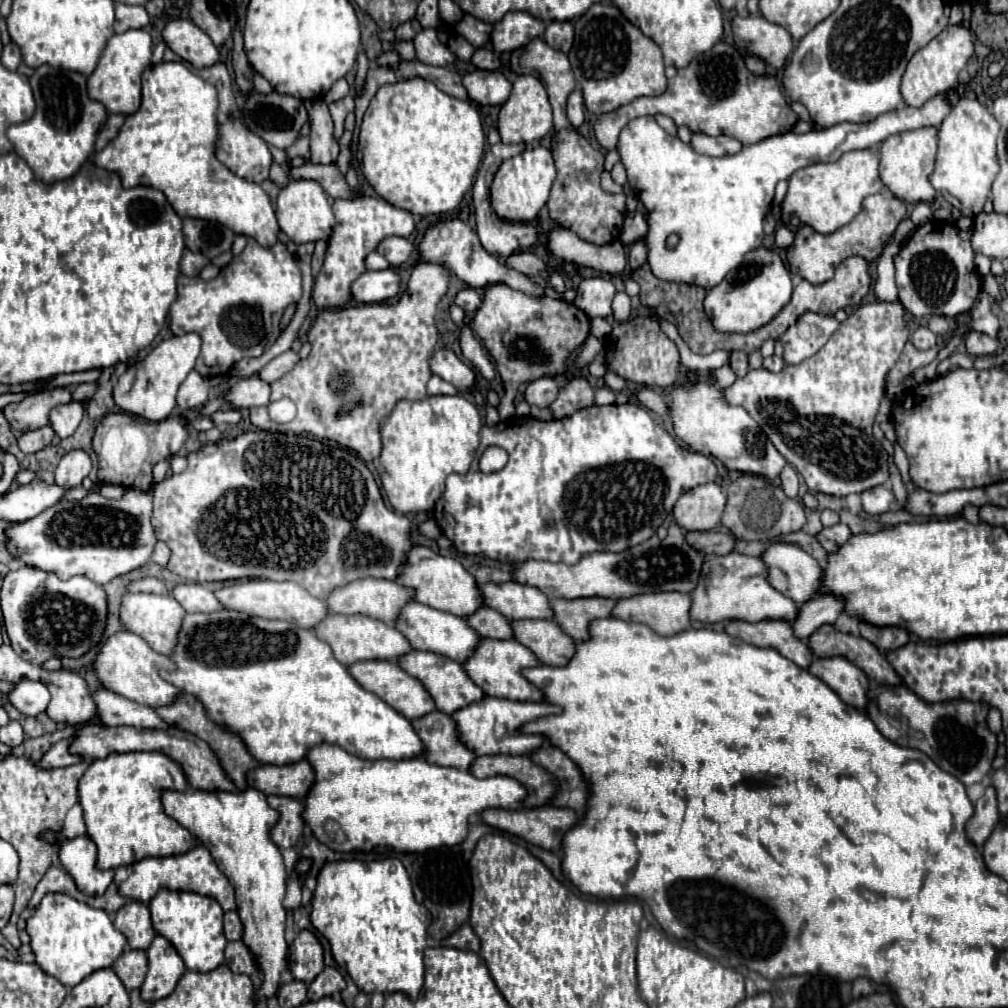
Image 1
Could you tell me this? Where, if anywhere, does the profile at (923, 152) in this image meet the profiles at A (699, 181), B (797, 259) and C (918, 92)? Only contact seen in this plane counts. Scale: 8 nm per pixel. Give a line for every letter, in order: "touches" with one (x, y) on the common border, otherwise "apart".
A: touches (907, 131)
B: touches (897, 197)
C: apart

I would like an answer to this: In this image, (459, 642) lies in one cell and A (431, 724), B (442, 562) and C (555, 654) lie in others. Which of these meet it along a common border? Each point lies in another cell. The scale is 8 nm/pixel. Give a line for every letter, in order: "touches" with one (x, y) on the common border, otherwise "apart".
A: apart
B: touches (438, 608)
C: apart

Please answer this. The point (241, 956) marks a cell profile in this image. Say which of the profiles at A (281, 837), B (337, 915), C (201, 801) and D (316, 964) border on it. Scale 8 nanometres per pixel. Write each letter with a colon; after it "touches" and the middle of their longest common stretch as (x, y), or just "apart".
A: apart
B: apart
C: touches (251, 954)
D: apart

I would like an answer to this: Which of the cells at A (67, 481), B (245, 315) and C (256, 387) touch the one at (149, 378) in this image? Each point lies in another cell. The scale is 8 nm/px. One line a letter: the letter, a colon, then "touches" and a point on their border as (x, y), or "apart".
A: apart
B: touches (200, 344)
C: apart

